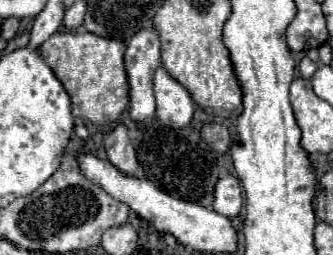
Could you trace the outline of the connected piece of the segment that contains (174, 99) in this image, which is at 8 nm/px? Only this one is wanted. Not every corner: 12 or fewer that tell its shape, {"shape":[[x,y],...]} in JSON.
{"shape":[[165,68],[155,70],[157,118],[185,128],[193,98]]}

